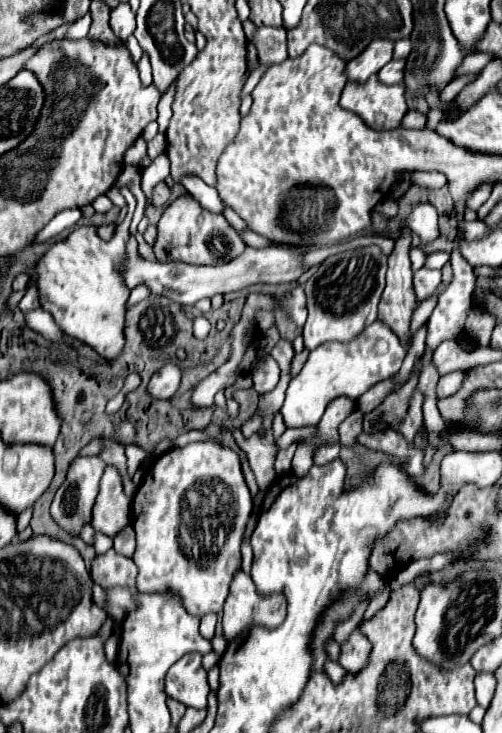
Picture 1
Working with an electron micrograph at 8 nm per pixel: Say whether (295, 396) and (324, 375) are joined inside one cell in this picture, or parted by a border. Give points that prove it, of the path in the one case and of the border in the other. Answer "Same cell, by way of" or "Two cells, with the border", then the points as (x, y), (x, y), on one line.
Same cell, by way of (310, 390)

